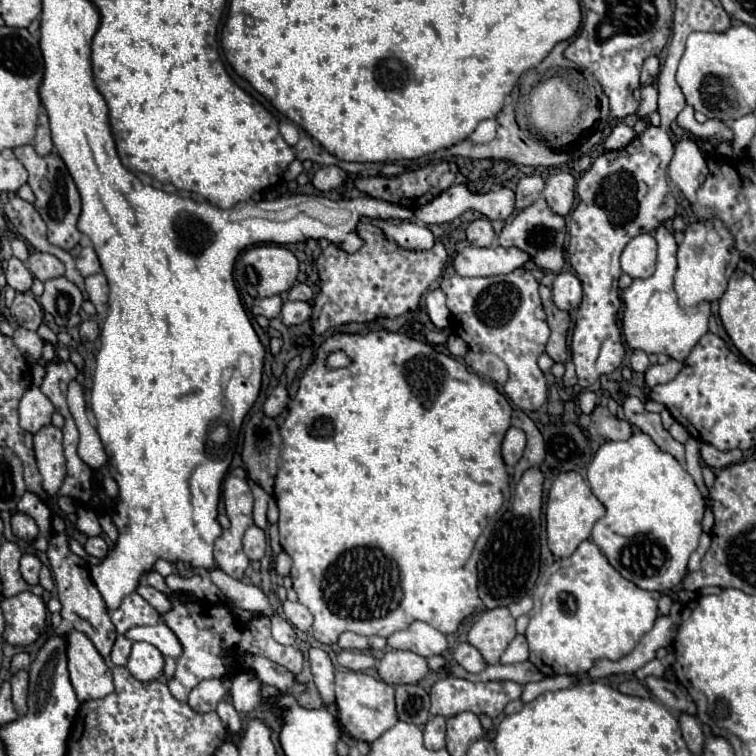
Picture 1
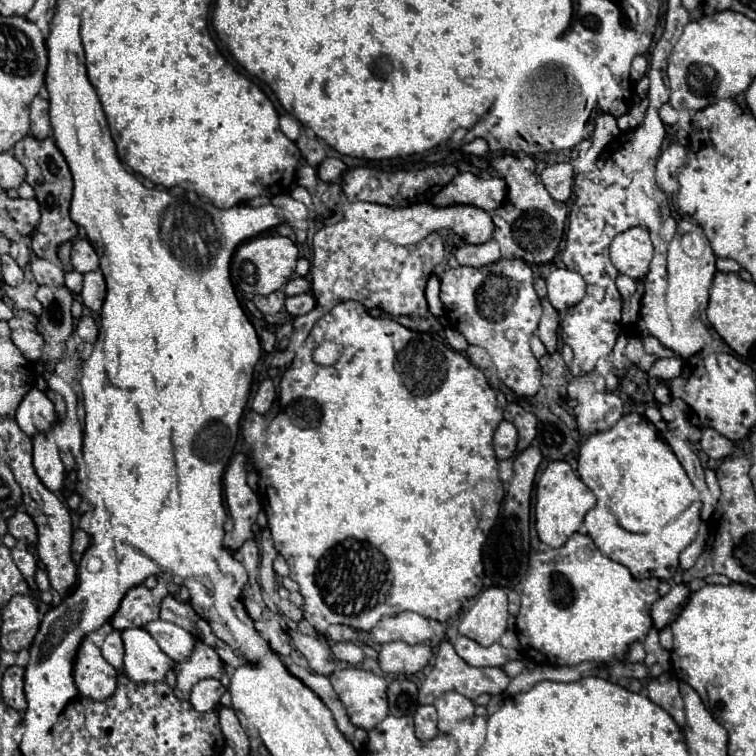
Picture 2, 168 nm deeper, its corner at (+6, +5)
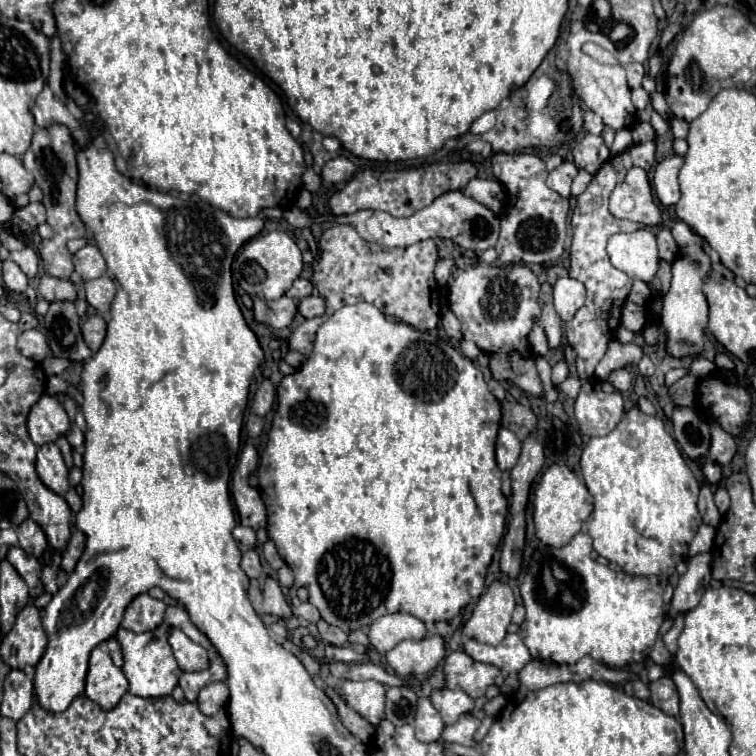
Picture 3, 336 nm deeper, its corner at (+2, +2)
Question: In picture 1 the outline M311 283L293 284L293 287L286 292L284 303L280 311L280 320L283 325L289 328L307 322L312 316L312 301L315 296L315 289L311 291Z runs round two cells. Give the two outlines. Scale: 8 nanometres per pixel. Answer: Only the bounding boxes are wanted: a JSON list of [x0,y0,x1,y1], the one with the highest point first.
[[284,282,315,303],[280,299,312,328]]

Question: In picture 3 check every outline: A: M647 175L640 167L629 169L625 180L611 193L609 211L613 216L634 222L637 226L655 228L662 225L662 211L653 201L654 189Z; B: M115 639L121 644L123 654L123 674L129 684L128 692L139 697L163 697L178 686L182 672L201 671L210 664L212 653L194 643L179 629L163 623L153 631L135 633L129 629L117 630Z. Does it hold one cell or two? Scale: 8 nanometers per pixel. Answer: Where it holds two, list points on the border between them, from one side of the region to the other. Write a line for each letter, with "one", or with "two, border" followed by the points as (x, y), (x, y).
A: one
B: two, border (169, 625), (167, 630), (168, 645), (181, 672)

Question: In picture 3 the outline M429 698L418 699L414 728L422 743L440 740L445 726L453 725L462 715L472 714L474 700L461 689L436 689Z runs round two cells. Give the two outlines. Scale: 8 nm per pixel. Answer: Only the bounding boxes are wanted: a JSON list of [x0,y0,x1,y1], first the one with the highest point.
[[429,689,474,726],[413,698,445,743]]

